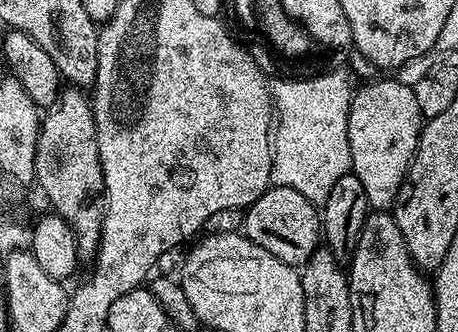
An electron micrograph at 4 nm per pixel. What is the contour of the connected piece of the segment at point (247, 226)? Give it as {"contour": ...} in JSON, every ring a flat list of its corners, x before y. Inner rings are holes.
{"contour":[[269,186,244,211,242,234,250,241,262,245,266,253,274,253,278,261,299,268,322,243,322,215,317,204,306,201,298,189]]}

